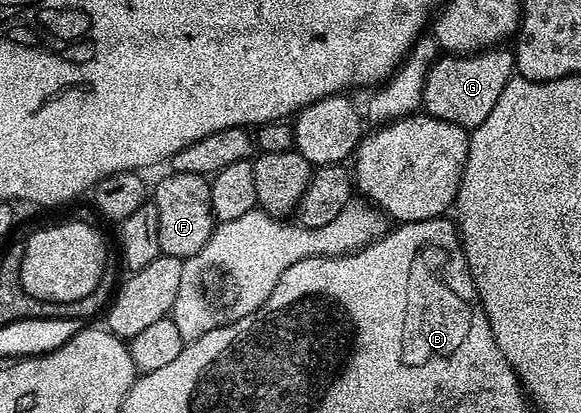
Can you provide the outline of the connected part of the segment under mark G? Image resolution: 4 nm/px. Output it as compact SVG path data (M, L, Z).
M495 46L484 52L443 55L434 61L426 75L422 95L425 115L472 130L488 118L492 106L496 106L504 86L515 72L513 51L506 46Z

